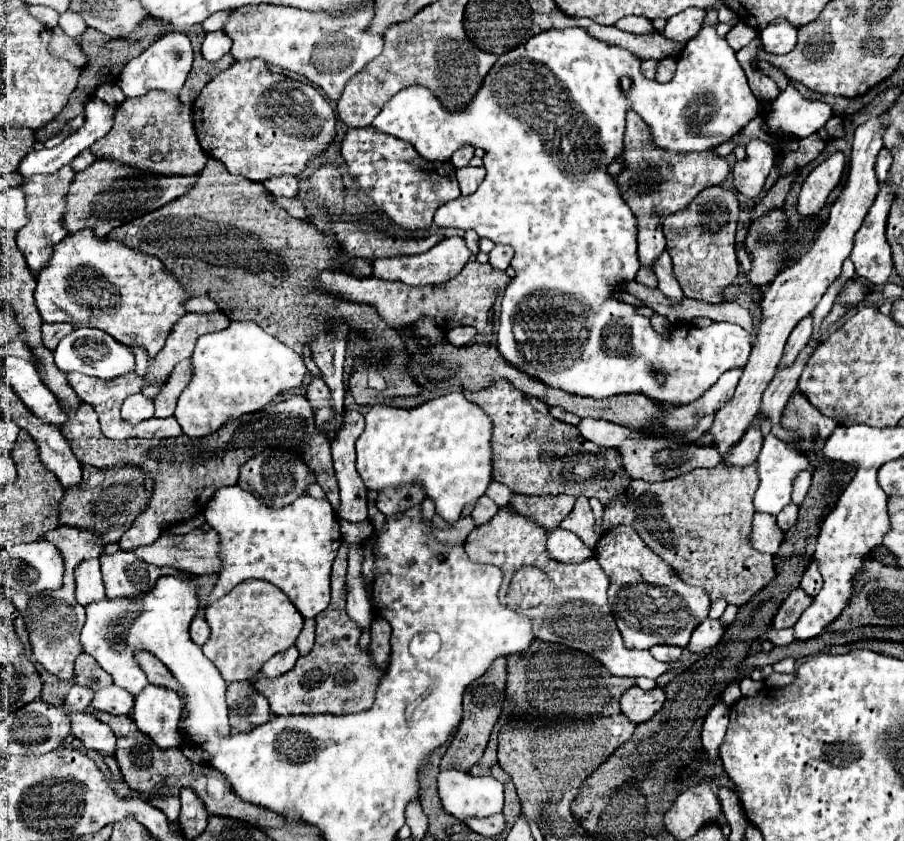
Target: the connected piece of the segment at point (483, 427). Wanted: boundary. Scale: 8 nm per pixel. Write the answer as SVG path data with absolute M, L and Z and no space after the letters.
M450 392L432 398L416 408L392 408L392 406L370 406L364 414L366 428L356 440L356 470L370 490L398 488L402 484L420 482L424 496L436 506L436 514L444 522L456 522L466 504L476 502L488 488L492 480L490 468L490 418L472 402L464 398L462 392Z

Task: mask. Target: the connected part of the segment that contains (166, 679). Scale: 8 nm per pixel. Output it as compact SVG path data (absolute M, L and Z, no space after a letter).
M136 650L134 652L134 658L138 662L138 666L146 672L150 684L156 684L156 686L166 686L166 688L172 688L172 690L180 690L178 688L178 682L170 676L168 668L156 660L156 656L152 656L150 652L146 650Z

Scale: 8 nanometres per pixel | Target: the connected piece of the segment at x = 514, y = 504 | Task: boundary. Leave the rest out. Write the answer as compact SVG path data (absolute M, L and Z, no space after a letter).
M512 494L506 508L514 510L516 514L536 522L546 532L552 532L560 526L564 516L574 506L574 498L566 494L546 494L546 496L524 496L524 494Z

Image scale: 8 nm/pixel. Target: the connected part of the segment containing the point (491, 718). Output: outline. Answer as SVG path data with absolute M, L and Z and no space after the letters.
M498 658L492 668L480 676L476 682L472 682L464 692L464 718L458 726L452 744L448 746L446 754L440 760L440 768L454 768L468 772L484 754L484 748L488 744L490 732L502 712L502 702L506 696L506 658Z

